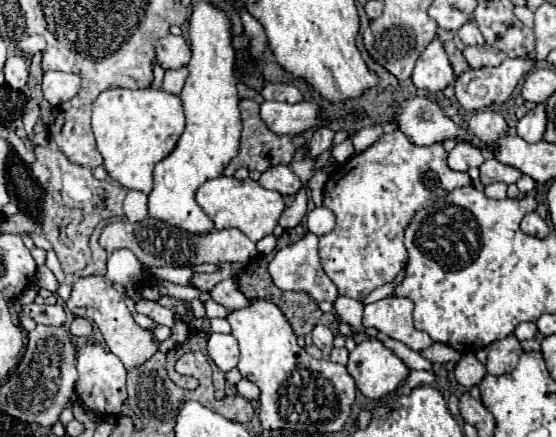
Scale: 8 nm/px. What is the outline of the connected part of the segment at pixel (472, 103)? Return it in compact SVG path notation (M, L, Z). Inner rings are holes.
M520 57L506 59L498 67L468 69L454 81L456 99L466 111L480 111L488 105L504 103L532 65L534 59Z

